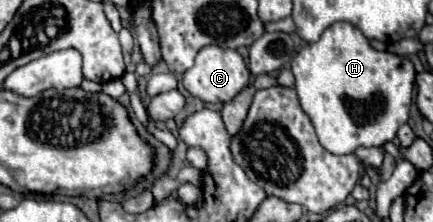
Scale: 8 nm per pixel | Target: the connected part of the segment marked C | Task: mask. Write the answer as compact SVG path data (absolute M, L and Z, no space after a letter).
M208 45L198 51L194 67L182 75L182 85L190 95L202 99L204 103L228 103L248 85L248 79L250 79L250 71L244 65L244 59L238 51Z

